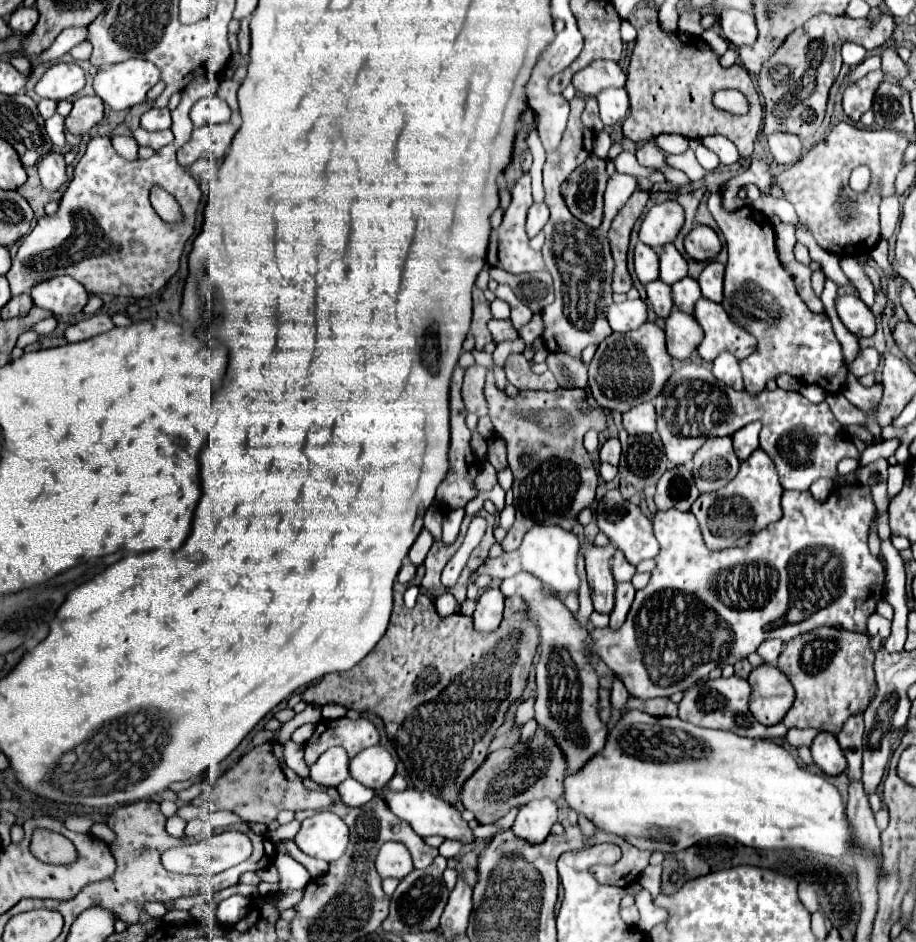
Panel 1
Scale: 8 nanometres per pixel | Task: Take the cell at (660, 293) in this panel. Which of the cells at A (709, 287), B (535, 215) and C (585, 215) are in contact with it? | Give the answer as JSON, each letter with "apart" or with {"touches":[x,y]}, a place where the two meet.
{"A":"apart","B":"apart","C":"apart"}

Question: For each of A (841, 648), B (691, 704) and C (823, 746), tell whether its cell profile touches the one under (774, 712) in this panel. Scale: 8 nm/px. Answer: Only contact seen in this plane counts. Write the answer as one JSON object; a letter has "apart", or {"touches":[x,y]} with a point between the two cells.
{"A":{"touches":[792,687]},"B":{"touches":[759,721]},"C":"apart"}

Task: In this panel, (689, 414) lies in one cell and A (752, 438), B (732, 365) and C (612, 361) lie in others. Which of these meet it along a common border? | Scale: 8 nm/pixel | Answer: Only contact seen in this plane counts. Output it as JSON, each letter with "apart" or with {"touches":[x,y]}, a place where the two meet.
{"A":{"touches":[749,423]},"B":{"touches":[723,382]},"C":{"touches":[664,384]}}

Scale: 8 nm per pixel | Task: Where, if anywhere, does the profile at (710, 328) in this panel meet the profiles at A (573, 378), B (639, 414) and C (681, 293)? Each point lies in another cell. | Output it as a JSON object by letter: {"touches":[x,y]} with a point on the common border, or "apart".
{"A":"apart","B":"apart","C":{"touches":[695,303]}}

